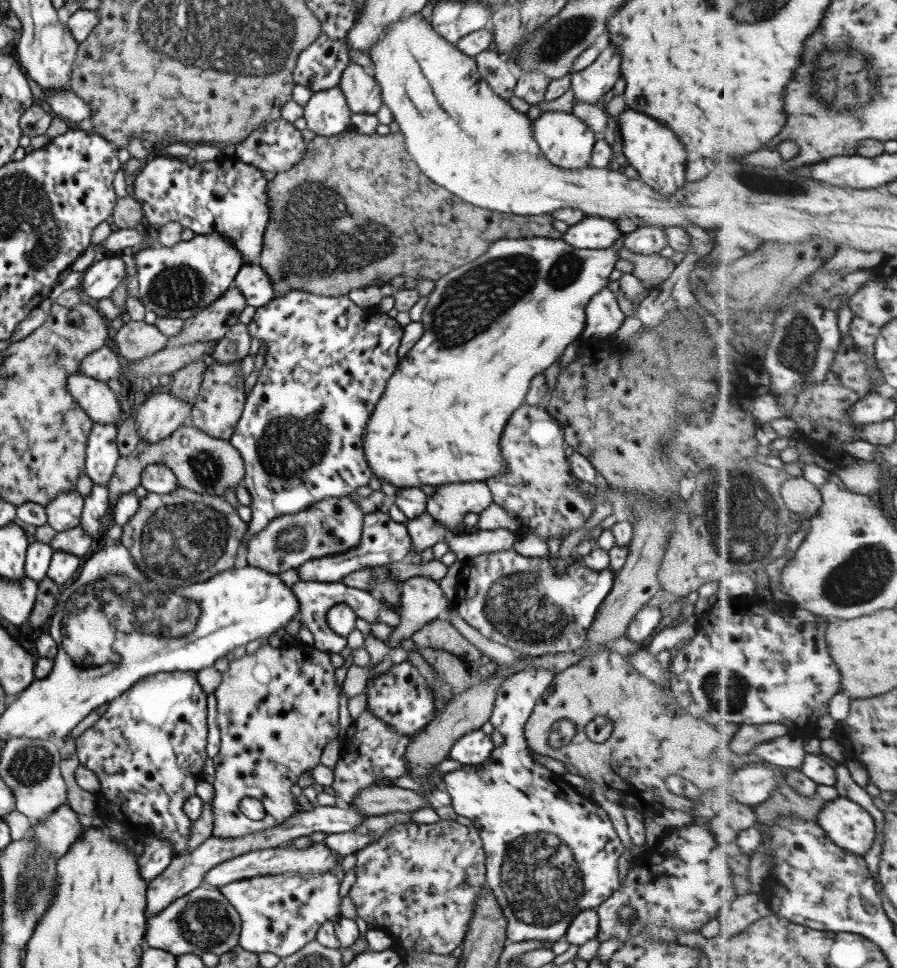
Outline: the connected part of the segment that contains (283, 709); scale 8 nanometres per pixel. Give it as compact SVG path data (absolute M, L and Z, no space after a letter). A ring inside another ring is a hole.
M264 643L252 654L245 654L237 658L237 660L230 657L227 671L221 672L219 686L213 692L216 700L216 724L218 726L220 747L217 754L212 758L214 767L212 787L214 792L213 798L210 801L212 810L212 831L210 836L215 836L215 838L239 838L239 836L247 836L247 834L253 834L253 832L275 828L275 826L283 824L291 814L298 812L295 809L295 798L293 798L289 788L295 785L295 781L297 778L300 778L301 774L317 766L323 747L330 740L338 737L337 716L339 716L339 693L341 692L341 687L335 683L335 670L330 664L328 653L319 651L315 647L309 650L308 646L306 648L299 648L298 650L297 648L288 648L286 646L271 647L269 644ZM241 798L257 798L262 804L264 817L260 820L251 820L245 817L245 815L242 815L237 807Z

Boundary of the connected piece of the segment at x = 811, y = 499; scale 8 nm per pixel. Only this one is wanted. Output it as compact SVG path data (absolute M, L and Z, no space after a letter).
M804 477L787 479L783 483L783 498L798 518L809 520L820 514L824 503L819 486L815 486Z

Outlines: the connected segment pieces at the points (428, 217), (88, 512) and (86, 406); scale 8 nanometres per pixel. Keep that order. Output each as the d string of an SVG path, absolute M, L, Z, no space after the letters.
M343 131L333 136L315 135L309 142L305 144L305 156L303 160L295 166L291 166L288 170L277 172L277 174L266 182L267 204L269 206L269 220L263 233L263 242L261 252L259 252L259 266L265 271L271 285L273 285L273 298L284 295L291 290L307 291L308 293L316 293L321 296L339 296L346 295L351 289L363 288L366 286L380 286L385 282L389 282L393 276L407 276L407 280L414 278L426 278L436 281L441 278L444 273L451 272L459 265L471 262L478 256L481 256L487 250L491 242L499 240L499 238L519 238L519 236L539 236L548 239L561 238L561 232L557 231L551 225L552 216L550 213L540 215L512 215L503 214L503 216L491 216L497 214L468 202L461 200L459 197L452 195L451 192L440 188L437 184L432 183L420 170L403 144L403 138L399 134L388 133L386 135L371 136L362 135L356 131Z
M93 484L87 496L83 497L80 516L81 531L89 538L99 541L100 518L107 512L107 489L99 484Z
M76 372L67 378L66 389L93 423L116 425L120 421L119 400L103 381Z

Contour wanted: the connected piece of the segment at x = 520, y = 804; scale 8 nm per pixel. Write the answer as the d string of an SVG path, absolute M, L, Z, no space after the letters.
M527 668L521 672L511 674L511 676L499 686L499 690L495 692L492 713L488 720L489 724L501 734L503 743L490 752L488 760L475 765L475 767L463 765L463 767L460 767L459 769L447 772L442 776L441 781L443 791L450 796L449 806L455 811L456 815L465 816L467 820L471 820L472 826L477 829L485 853L484 883L491 892L491 895L495 898L501 913L505 917L505 939L510 940L513 943L534 940L548 942L553 945L556 941L562 941L571 920L573 920L577 914L588 909L595 910L599 907L599 904L602 904L605 900L609 899L620 886L618 878L618 858L621 856L621 852L623 852L623 844L619 841L607 814L590 798L589 795L575 789L569 782L566 782L562 775L553 773L551 770L548 770L537 763L531 757L529 747L527 747L527 743L525 743L523 726L525 722L527 722L537 699L543 694L543 691L549 686L549 683L553 678L553 670L543 669Z

